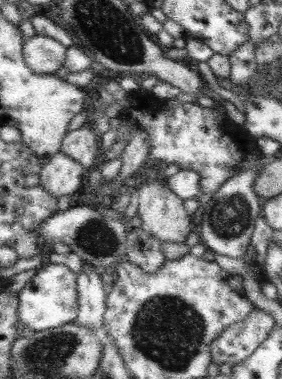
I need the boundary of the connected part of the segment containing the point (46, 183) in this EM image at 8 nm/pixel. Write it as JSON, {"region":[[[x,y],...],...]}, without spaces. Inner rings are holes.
{"region":[[[61,151],[45,159],[41,170],[41,183],[47,191],[57,197],[65,194],[70,196],[80,188],[82,174],[83,166]]]}

